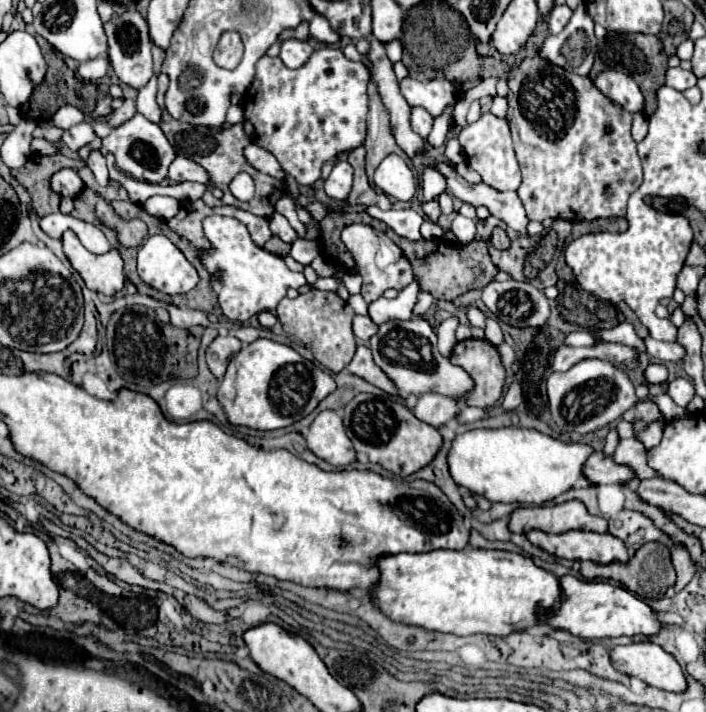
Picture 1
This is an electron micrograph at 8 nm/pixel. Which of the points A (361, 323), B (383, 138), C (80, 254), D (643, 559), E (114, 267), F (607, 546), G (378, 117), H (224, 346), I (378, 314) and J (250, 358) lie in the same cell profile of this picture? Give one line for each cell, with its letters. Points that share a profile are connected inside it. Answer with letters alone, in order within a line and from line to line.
A
B G
C E
D
F
H
I
J

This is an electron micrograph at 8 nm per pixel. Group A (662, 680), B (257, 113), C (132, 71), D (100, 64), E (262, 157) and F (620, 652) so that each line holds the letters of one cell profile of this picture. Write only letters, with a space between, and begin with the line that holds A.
A F
B
C
D
E

